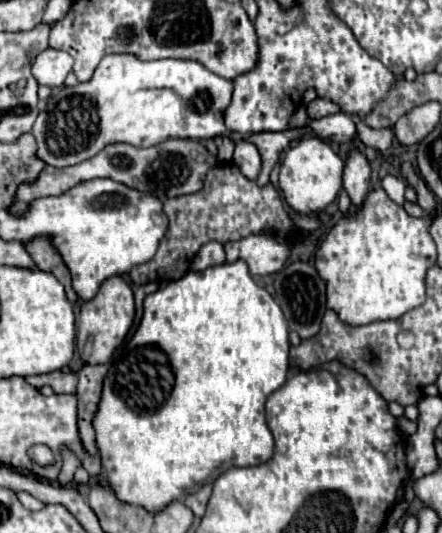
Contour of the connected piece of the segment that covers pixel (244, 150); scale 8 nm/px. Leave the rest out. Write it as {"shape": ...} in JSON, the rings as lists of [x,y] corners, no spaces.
{"shape":[[[244,138],[236,140],[235,153],[233,154],[233,163],[240,166],[240,170],[248,178],[256,178],[261,170],[262,161],[257,148],[254,148],[250,142]]]}

